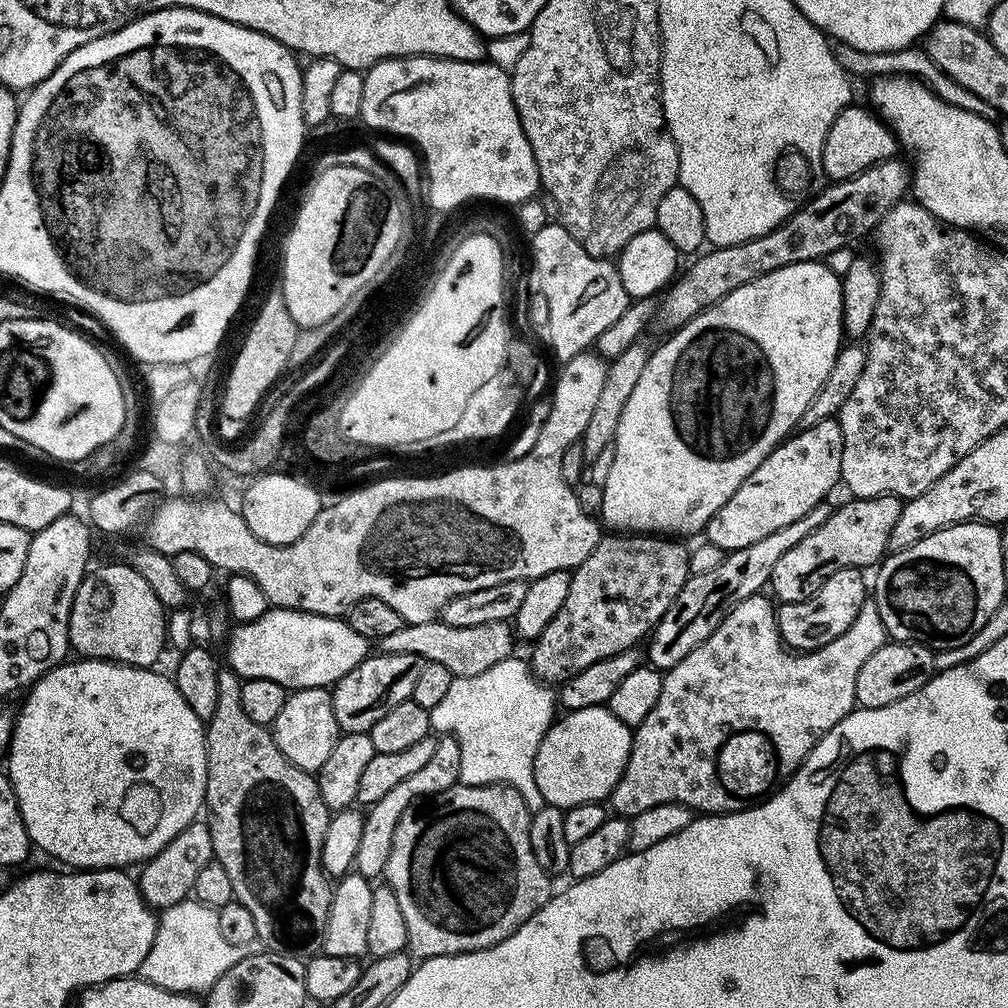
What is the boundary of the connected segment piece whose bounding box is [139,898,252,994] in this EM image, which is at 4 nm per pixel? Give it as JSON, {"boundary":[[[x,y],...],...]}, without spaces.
{"boundary":[[[189,898],[159,913],[154,942],[143,959],[139,975],[171,992],[198,994],[209,990],[218,977],[251,953],[249,947],[232,946],[223,940],[216,909]]]}

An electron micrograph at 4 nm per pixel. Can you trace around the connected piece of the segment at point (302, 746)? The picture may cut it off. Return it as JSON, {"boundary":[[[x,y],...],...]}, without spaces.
{"boundary":[[[328,688],[295,689],[282,706],[282,714],[278,714],[270,731],[278,750],[282,750],[282,754],[286,754],[286,758],[290,758],[294,766],[298,766],[304,772],[319,772],[322,762],[330,758],[330,753],[342,735],[338,718],[334,718],[331,691]]]}

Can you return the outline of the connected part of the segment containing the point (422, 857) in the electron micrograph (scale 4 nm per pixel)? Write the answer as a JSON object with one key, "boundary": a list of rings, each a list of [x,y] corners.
{"boundary":[[[459,783],[421,799],[415,806],[405,807],[404,813],[398,818],[394,838],[390,842],[390,858],[386,858],[382,876],[390,886],[390,890],[394,890],[395,897],[398,898],[398,906],[401,907],[403,918],[406,921],[407,951],[417,961],[439,956],[457,956],[463,952],[477,952],[483,948],[492,948],[498,942],[510,938],[510,934],[514,934],[518,930],[518,926],[525,924],[539,908],[546,906],[546,902],[554,894],[553,881],[548,873],[542,870],[542,866],[538,866],[538,858],[534,858],[534,850],[530,850],[531,821],[532,817],[522,794],[518,794],[518,790],[514,790],[509,784]]]}

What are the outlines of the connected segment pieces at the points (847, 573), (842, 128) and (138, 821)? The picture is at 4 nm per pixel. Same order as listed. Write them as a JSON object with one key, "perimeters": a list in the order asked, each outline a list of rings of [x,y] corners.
{"perimeters":[[[[837,568],[822,582],[820,589],[802,602],[780,604],[776,608],[776,625],[780,638],[793,652],[813,652],[816,648],[834,642],[858,618],[865,600],[869,599],[870,588],[864,585],[865,573],[858,568]]],[[[856,107],[841,110],[826,134],[826,142],[822,146],[822,170],[829,181],[849,180],[897,155],[898,141],[891,128],[867,107]]],[[[76,658],[71,662],[65,662],[59,664],[56,668],[52,668],[41,676],[35,684],[31,685],[27,689],[26,695],[28,695],[28,701],[20,708],[20,717],[15,717],[12,725],[12,741],[8,744],[8,751],[6,753],[6,759],[8,759],[8,765],[6,765],[6,771],[10,782],[12,783],[12,789],[16,795],[16,801],[20,807],[20,813],[22,814],[22,822],[26,822],[26,830],[28,831],[28,837],[32,839],[33,845],[37,849],[41,848],[44,852],[49,852],[56,860],[61,860],[61,865],[67,866],[72,870],[91,870],[94,868],[119,868],[121,870],[131,869],[131,864],[135,866],[143,865],[152,856],[157,856],[159,852],[166,847],[174,838],[178,838],[178,834],[182,834],[182,830],[186,830],[186,826],[190,826],[197,819],[196,816],[201,815],[204,808],[204,795],[206,794],[206,774],[208,773],[208,763],[206,762],[206,742],[204,741],[204,734],[206,731],[205,721],[198,718],[198,714],[194,714],[194,710],[190,710],[190,706],[186,706],[186,698],[182,698],[182,694],[178,694],[175,683],[171,679],[168,680],[164,676],[159,676],[156,670],[152,668],[133,668],[131,664],[118,664],[110,660],[89,660],[87,658]]]]}

